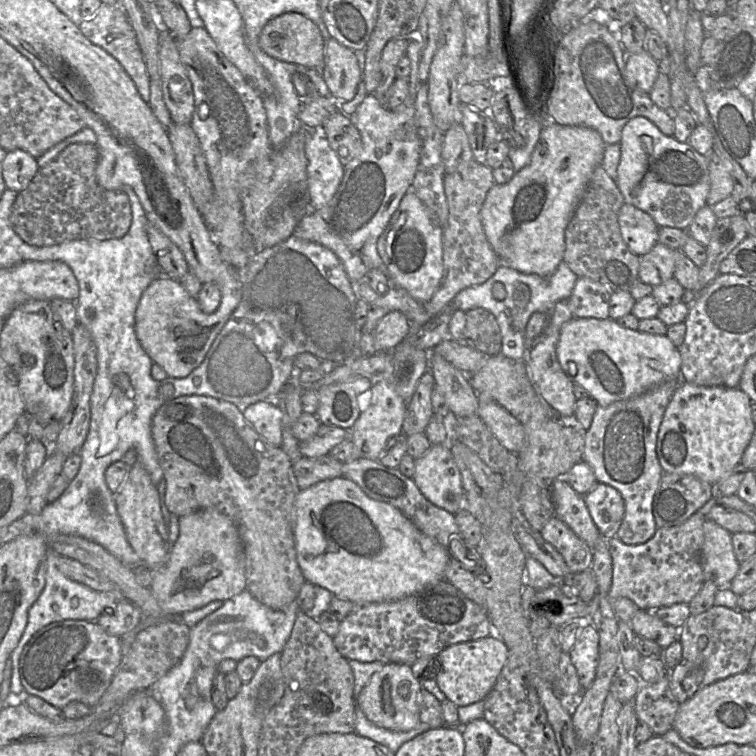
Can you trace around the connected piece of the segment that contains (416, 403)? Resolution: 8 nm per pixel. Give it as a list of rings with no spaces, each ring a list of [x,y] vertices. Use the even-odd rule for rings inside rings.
[[[427,370],[418,381],[412,397],[407,402],[402,425],[402,433],[406,436],[424,433],[426,426],[434,417],[431,394],[435,386],[432,373]]]

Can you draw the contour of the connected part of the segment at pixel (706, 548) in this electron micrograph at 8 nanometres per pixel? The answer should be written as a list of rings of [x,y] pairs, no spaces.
[[[712,520],[703,525],[704,543],[701,564],[705,581],[712,581],[719,589],[728,588],[739,571],[731,541],[732,534]]]

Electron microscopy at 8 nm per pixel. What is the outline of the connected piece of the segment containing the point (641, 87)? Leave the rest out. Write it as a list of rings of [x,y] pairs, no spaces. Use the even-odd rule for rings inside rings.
[[[643,50],[627,55],[624,63],[629,84],[634,89],[649,94],[659,72],[658,61]]]

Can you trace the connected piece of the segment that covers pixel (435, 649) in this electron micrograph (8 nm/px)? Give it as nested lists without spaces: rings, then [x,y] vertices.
[[[444,579],[402,600],[354,604],[353,610],[340,622],[339,630],[332,638],[338,652],[347,660],[364,663],[397,663],[411,667],[420,658],[437,656],[451,645],[476,641],[490,636],[493,631],[485,609],[467,598],[454,585]]]

